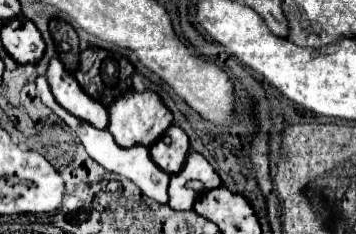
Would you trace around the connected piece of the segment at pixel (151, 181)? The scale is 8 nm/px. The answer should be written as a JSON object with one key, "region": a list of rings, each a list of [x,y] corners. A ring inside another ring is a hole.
{"region":[[[37,77],[35,83],[37,83],[37,89],[39,89],[39,93],[41,93],[41,101],[43,101],[57,117],[61,117],[61,119],[65,121],[65,125],[69,125],[69,127],[79,135],[79,139],[81,139],[81,143],[85,145],[87,153],[89,153],[101,167],[105,167],[105,169],[111,171],[111,173],[117,173],[117,175],[127,177],[127,179],[133,181],[147,197],[155,199],[157,203],[167,203],[167,201],[169,201],[169,195],[167,195],[169,175],[165,175],[165,173],[151,161],[151,155],[149,155],[149,149],[147,149],[147,147],[131,147],[131,149],[121,149],[121,147],[117,147],[117,143],[115,143],[115,139],[109,135],[109,131],[95,129],[95,127],[83,123],[81,119],[75,119],[73,115],[69,115],[69,113],[55,101],[55,97],[53,97],[53,93],[51,93],[49,83],[47,83],[45,77]]]}

